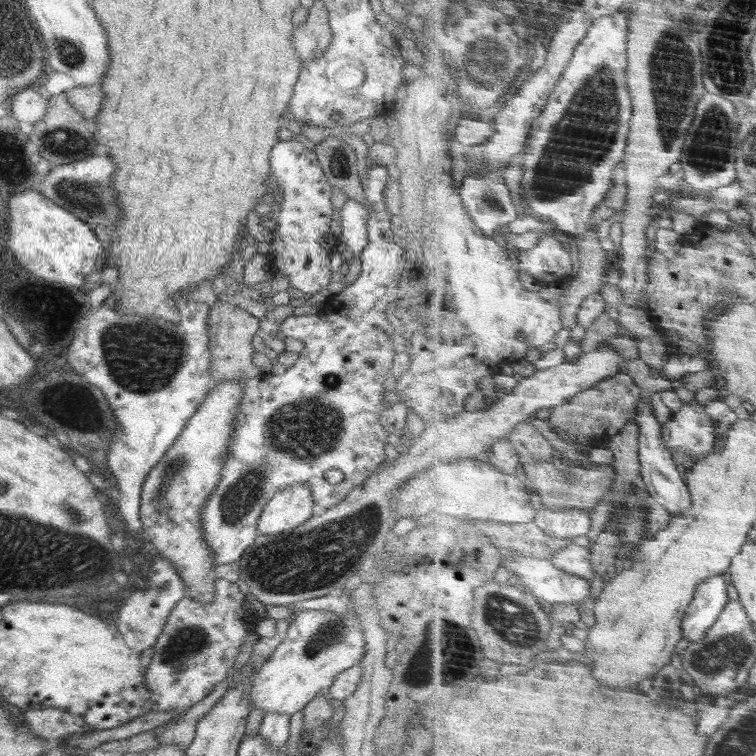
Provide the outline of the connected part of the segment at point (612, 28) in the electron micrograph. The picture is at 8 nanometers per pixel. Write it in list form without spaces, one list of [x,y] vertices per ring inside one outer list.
[[[620,10],[594,23],[587,38],[576,48],[544,112],[534,122],[530,140],[527,140],[523,150],[524,188],[521,190],[524,190],[522,194],[526,194],[523,197],[528,198],[528,206],[532,206],[540,218],[550,218],[560,230],[572,232],[571,235],[586,234],[594,212],[617,186],[614,179],[616,168],[626,161],[630,122],[635,108],[629,87],[630,19],[631,15],[627,16]]]

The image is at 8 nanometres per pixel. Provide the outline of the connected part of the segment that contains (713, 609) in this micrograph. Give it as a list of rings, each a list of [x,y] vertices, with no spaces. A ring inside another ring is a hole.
[[[713,576],[698,588],[697,595],[690,605],[689,614],[682,623],[684,637],[691,643],[700,642],[708,636],[710,629],[718,622],[726,605],[730,603],[726,576]]]

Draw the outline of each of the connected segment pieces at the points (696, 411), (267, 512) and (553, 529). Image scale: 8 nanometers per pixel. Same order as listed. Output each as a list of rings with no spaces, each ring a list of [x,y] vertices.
[[[699,402],[685,403],[684,409],[672,412],[672,418],[662,427],[671,452],[689,455],[695,463],[706,459],[717,446],[716,422]]]
[[[294,483],[274,493],[258,520],[258,534],[275,535],[304,524],[319,509],[308,483]]]
[[[542,506],[538,514],[538,526],[558,538],[574,538],[575,541],[583,541],[585,535],[594,528],[592,514],[589,509],[552,510]]]

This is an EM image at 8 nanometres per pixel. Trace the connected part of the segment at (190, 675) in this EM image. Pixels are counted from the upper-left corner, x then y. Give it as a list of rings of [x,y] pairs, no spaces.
[[[214,579],[214,600],[210,600],[210,604],[202,604],[188,596],[176,603],[156,639],[152,662],[144,674],[144,684],[150,689],[152,710],[183,714],[228,677],[246,637],[255,630],[259,620],[256,614],[248,612],[245,604],[238,585],[224,579]]]

